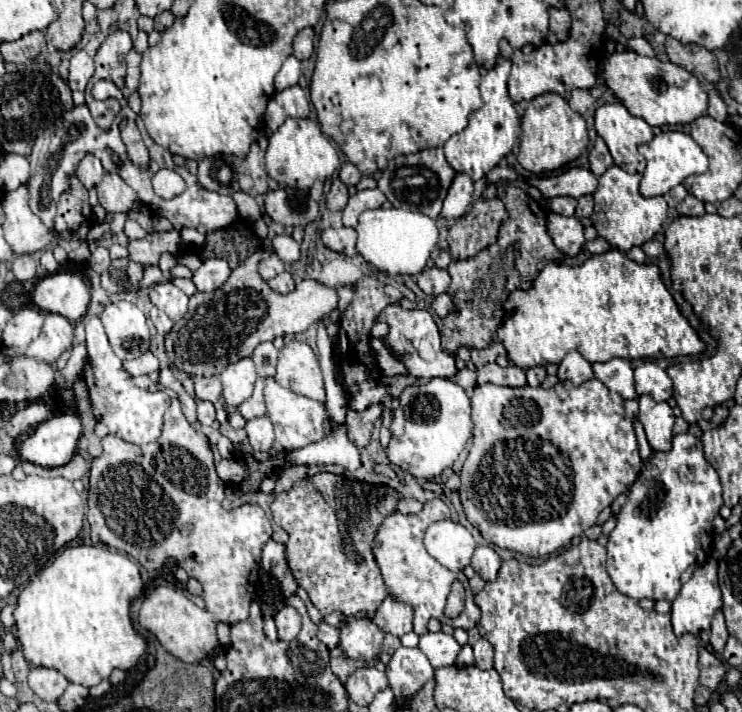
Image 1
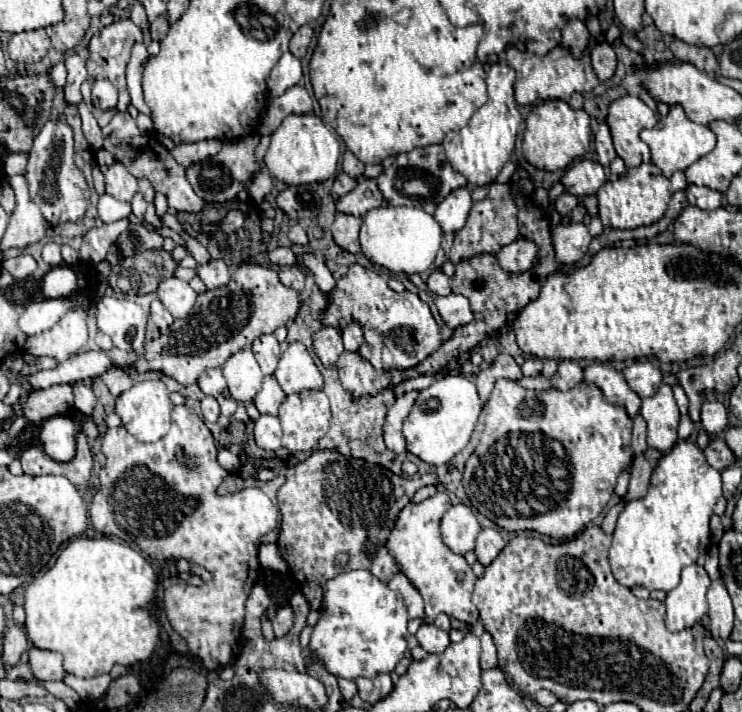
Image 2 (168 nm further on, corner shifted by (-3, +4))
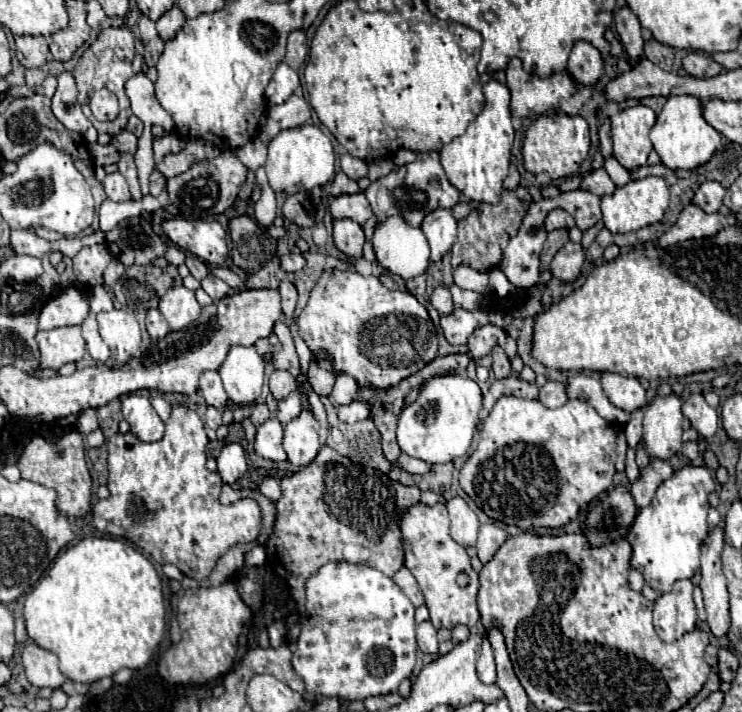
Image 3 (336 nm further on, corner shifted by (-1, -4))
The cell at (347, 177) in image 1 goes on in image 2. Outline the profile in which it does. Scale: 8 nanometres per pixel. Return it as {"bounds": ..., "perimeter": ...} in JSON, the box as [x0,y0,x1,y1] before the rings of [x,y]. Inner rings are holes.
{"bounds":[341,151,365,177],"perimeter":[[[345,151],[345,155],[343,155],[343,163],[341,163],[341,167],[343,167],[343,171],[347,173],[347,175],[351,175],[351,177],[361,177],[363,175],[363,171],[365,171],[365,165],[351,153],[351,151]]]}

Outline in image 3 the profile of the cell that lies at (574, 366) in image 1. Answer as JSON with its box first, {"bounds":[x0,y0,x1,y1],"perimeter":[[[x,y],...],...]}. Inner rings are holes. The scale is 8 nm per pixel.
{"bounds":[539,381,567,407],"perimeter":[[[547,381],[541,389],[539,389],[539,401],[545,407],[561,407],[567,403],[567,383],[561,381]]]}

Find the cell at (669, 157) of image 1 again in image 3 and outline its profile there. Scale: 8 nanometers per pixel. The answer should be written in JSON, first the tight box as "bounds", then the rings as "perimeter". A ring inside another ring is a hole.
{"bounds":[651,95,723,169],"perimeter":[[[691,95],[669,97],[663,111],[657,117],[655,127],[651,129],[651,143],[661,157],[661,163],[669,169],[697,169],[707,163],[713,153],[723,145],[723,137],[703,119],[701,101]]]}

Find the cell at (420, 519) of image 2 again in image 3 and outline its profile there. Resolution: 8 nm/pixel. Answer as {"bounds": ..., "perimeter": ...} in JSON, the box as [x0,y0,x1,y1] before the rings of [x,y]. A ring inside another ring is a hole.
{"bounds":[401,501,479,629],"perimeter":[[[443,501],[437,505],[429,507],[425,503],[417,503],[407,513],[403,515],[401,521],[401,533],[403,533],[403,551],[405,551],[405,567],[411,569],[413,577],[419,583],[419,589],[423,591],[425,605],[429,609],[429,621],[433,623],[435,629],[447,627],[453,629],[455,625],[467,625],[473,629],[479,621],[479,611],[477,611],[477,573],[471,569],[469,555],[461,545],[457,545],[451,535],[449,535],[449,517],[447,517],[447,507]],[[467,573],[469,575],[469,585],[459,587],[457,585],[457,575]]]}

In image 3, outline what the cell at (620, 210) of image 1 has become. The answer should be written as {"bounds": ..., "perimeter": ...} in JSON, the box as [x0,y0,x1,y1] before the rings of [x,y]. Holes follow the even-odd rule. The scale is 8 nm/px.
{"bounds":[601,177,669,233],"perimeter":[[[645,177],[635,179],[625,187],[615,189],[615,193],[601,199],[601,211],[603,211],[603,223],[611,233],[631,233],[639,231],[647,225],[659,223],[663,219],[663,213],[669,205],[669,187],[661,177]]]}

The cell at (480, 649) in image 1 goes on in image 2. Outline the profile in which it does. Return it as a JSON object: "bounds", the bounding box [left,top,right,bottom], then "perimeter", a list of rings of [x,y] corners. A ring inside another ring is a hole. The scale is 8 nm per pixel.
{"bounds":[481,631,497,669],"perimeter":[[[485,631],[481,635],[481,647],[483,647],[483,653],[481,653],[481,669],[493,669],[497,667],[497,649],[495,649],[495,643],[491,639],[491,635]]]}

